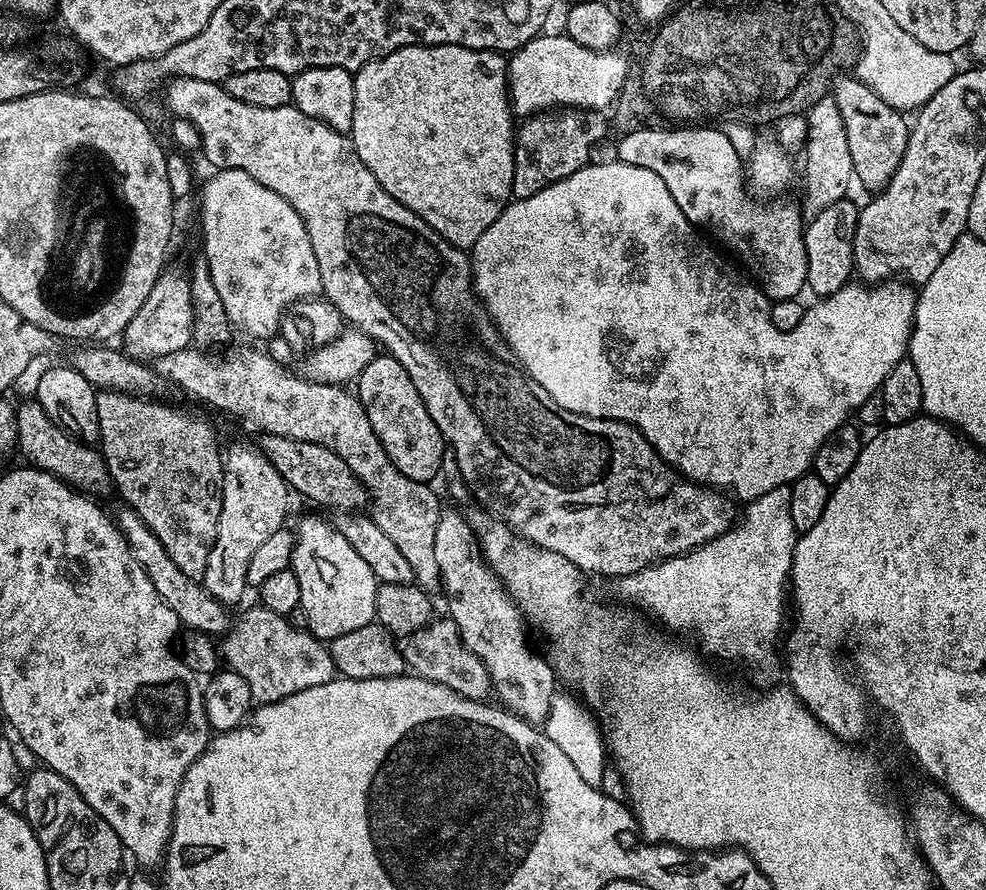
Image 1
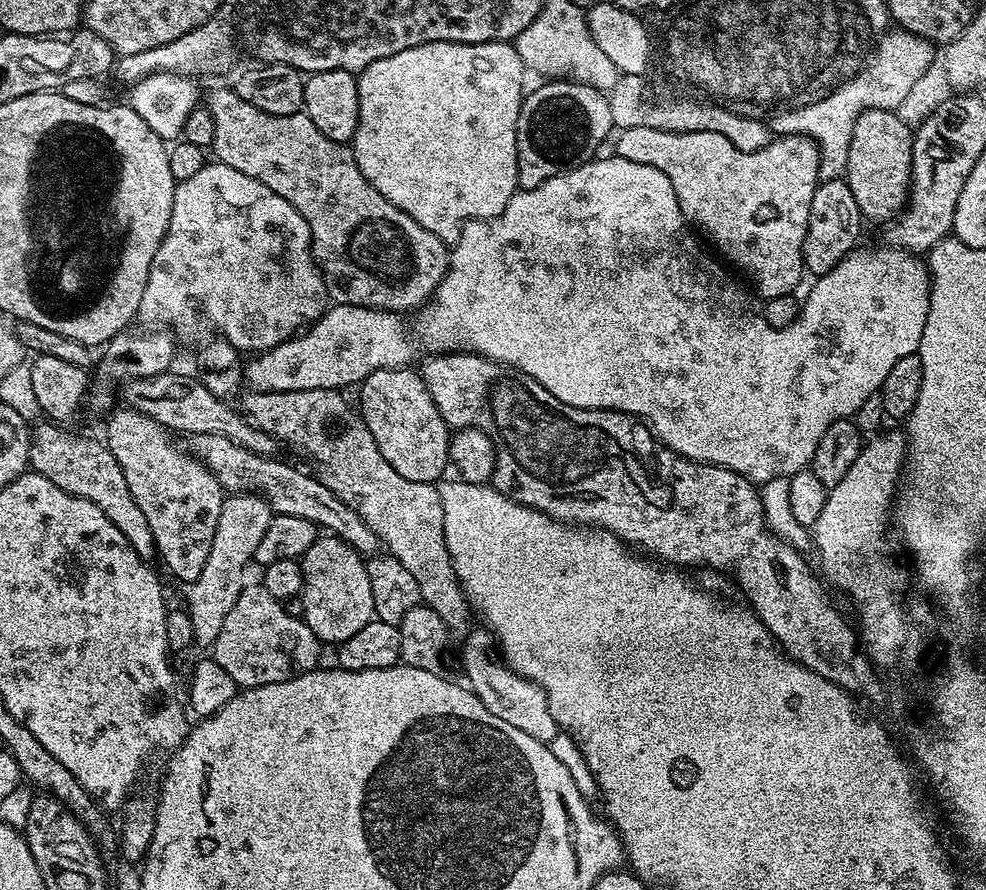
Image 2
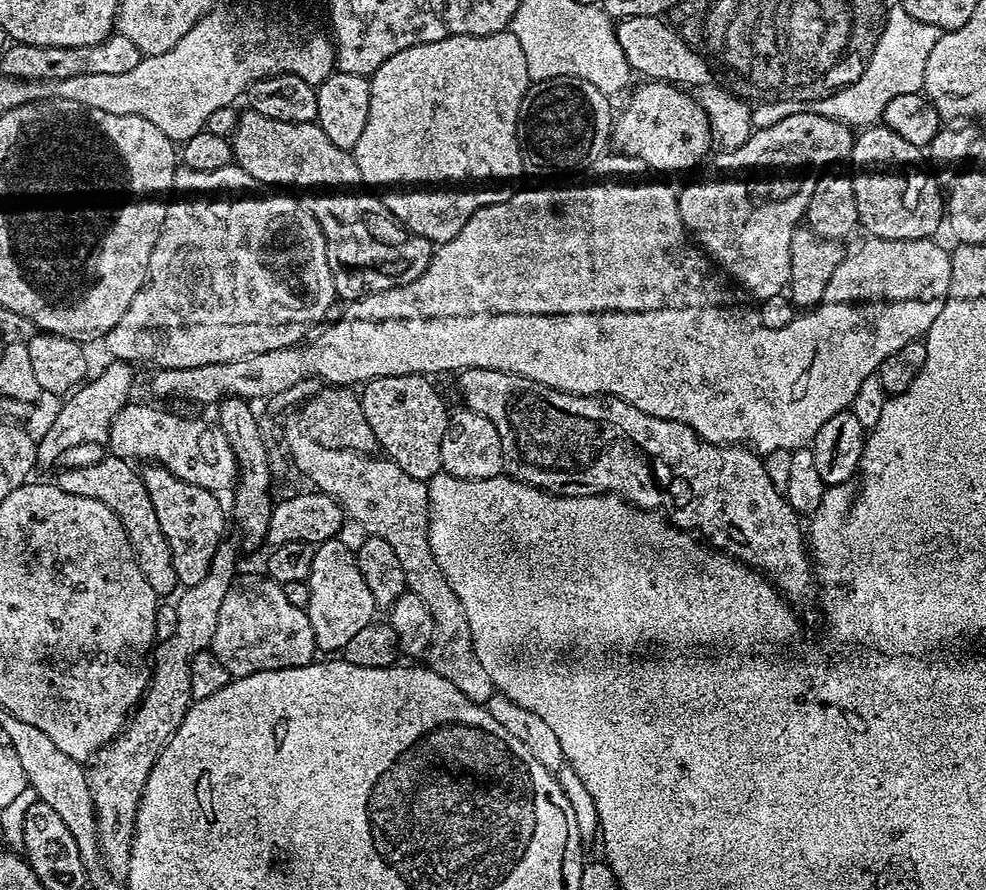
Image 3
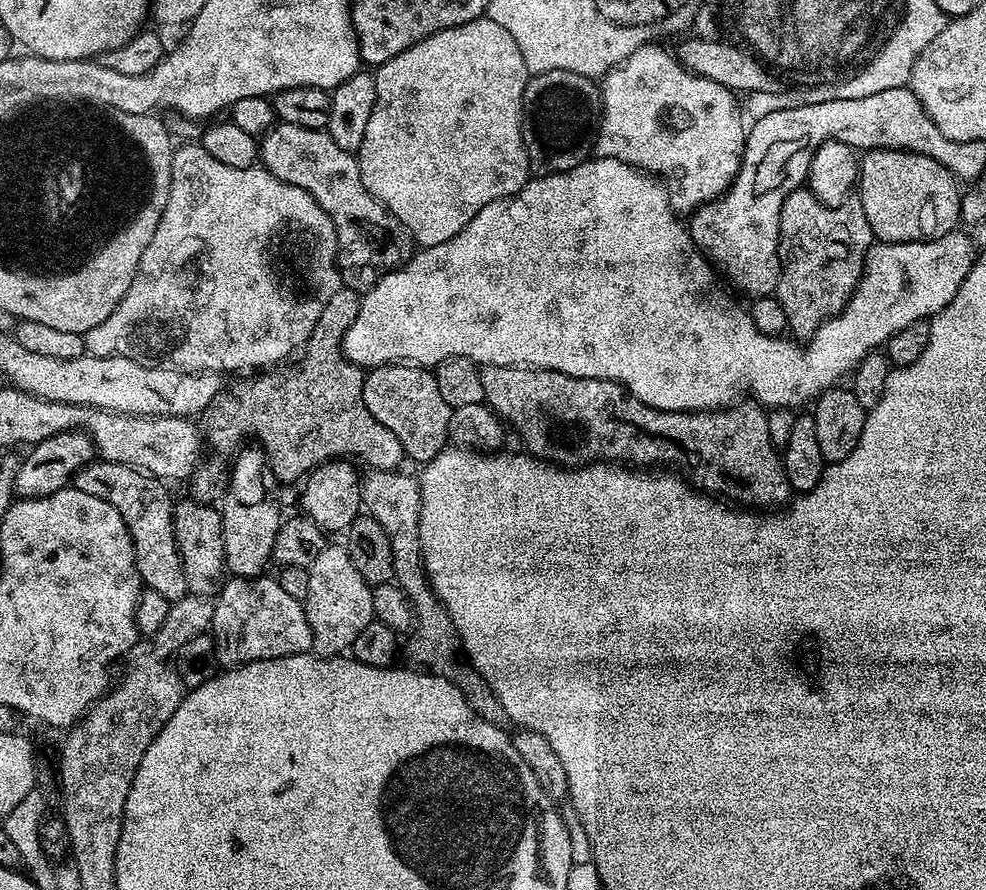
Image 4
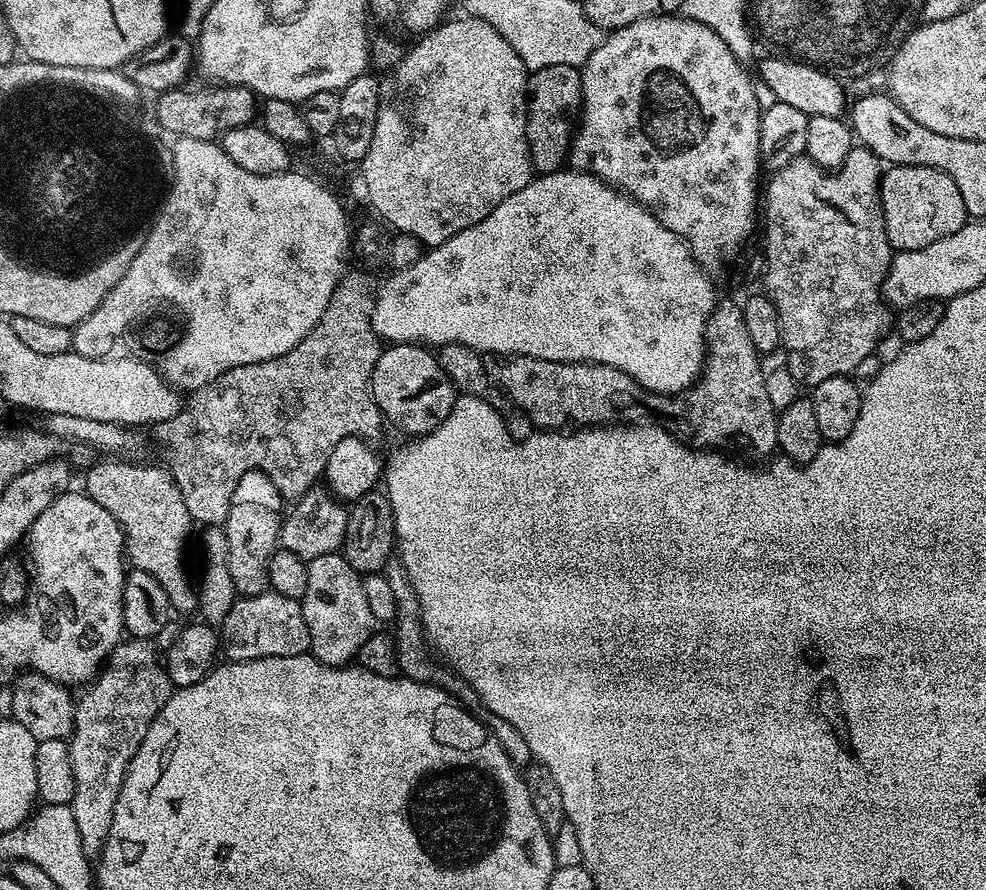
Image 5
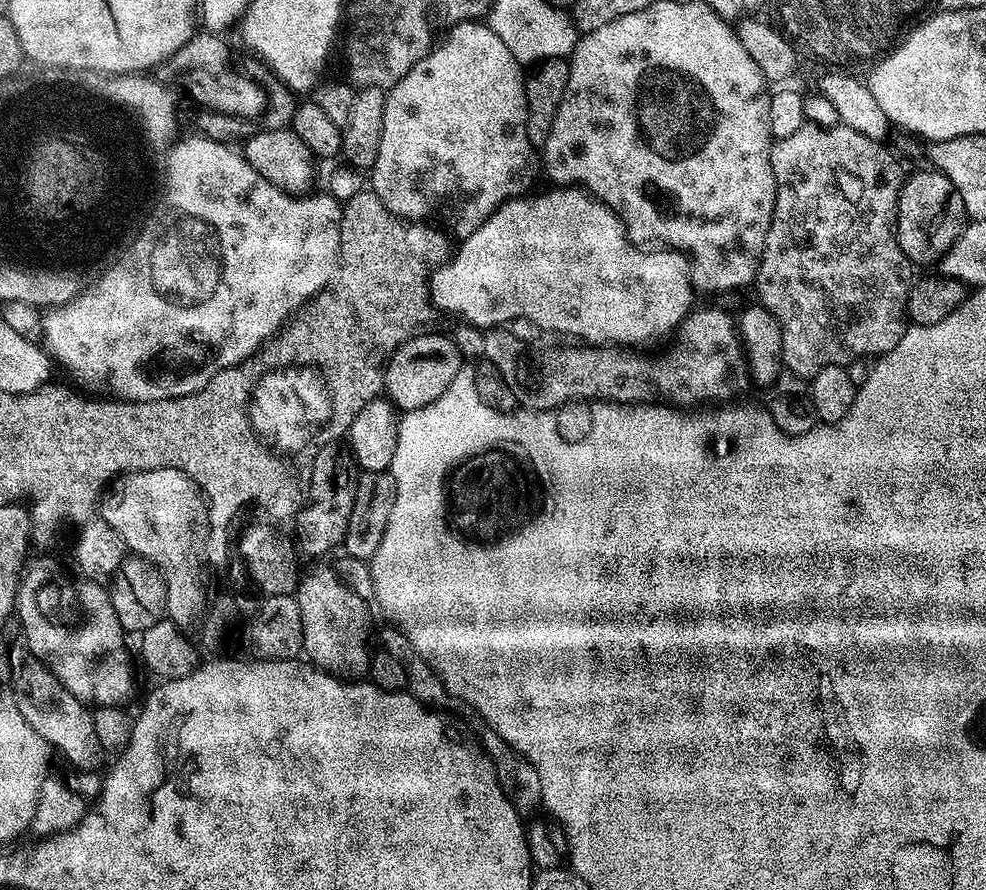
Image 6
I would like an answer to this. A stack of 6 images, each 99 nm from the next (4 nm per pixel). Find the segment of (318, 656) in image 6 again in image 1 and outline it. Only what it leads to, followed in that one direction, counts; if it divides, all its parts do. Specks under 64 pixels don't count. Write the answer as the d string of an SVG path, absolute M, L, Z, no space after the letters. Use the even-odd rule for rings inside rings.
M308 516L300 525L295 525L296 545L290 565L292 573L298 578L298 591L302 594L300 608L308 619L307 631L318 639L330 642L338 638L338 634L350 634L350 630L359 630L361 626L373 623L376 619L376 575L366 566L366 561L342 538L342 534L336 529L335 523L323 520L320 516Z

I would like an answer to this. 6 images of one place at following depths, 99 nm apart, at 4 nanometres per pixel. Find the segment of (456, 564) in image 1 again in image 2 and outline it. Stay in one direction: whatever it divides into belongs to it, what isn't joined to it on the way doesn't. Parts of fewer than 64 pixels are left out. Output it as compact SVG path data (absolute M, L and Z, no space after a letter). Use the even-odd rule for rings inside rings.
M487 627L469 631L464 644L464 672L468 675L467 687L490 710L490 714L510 722L510 726L518 726L525 734L530 734L538 742L548 744L555 738L558 731L554 718L550 714L550 706L542 689L534 682L522 678L514 670L510 670L507 664L501 662L494 652L494 637ZM465 643L465 644L464 644ZM496 660L497 661L496 661Z

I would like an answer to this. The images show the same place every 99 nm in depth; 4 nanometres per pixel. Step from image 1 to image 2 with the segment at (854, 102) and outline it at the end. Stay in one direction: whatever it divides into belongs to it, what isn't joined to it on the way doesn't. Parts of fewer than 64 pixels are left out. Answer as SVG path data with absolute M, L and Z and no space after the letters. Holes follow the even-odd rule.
M867 108L867 110L857 118L854 122L854 134L850 138L850 150L848 151L848 171L846 173L846 179L850 186L850 194L854 194L854 202L858 202L858 210L861 217L865 221L868 220L888 220L892 222L897 219L903 213L906 207L906 201L908 199L908 189L912 182L912 137L914 135L913 129L908 129L908 124L902 117L896 116L895 111L887 108Z

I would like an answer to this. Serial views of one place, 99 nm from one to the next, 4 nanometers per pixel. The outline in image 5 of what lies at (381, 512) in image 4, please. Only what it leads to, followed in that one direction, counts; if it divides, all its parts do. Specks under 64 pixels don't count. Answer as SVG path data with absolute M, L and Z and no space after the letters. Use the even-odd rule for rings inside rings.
M393 558L388 561L386 575L394 594L394 606L396 607L394 639L400 672L407 676L409 680L417 680L423 684L433 684L436 688L441 688L450 693L463 708L468 709L469 712L475 715L477 720L481 720L488 727L488 730L494 734L494 738L498 738L498 742L502 746L502 750L506 750L510 762L514 762L516 767L521 770L527 769L533 763L534 757L530 746L526 746L526 738L522 738L522 734L518 734L517 728L510 726L510 722L506 722L506 718L498 718L498 714L494 714L489 708L484 707L484 703L480 701L478 694L470 686L470 682L466 682L458 673L453 672L439 659L434 658L433 649L424 634L424 623L420 620L418 596L414 586L408 581L406 566L398 558Z

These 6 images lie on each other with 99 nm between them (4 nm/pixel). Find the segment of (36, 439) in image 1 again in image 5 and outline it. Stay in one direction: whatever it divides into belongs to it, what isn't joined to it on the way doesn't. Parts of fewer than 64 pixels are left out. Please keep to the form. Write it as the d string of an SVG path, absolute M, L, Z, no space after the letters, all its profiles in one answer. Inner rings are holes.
M100 458L100 461L84 476L83 491L98 506L106 506L110 514L120 523L120 529L124 532L126 556L132 568L142 568L149 572L157 582L166 590L168 602L173 613L197 611L196 584L188 577L188 564L184 561L183 548L188 544L188 535L192 532L194 521L186 510L186 502L180 493L180 487L171 471L160 468L147 468L144 464L127 464L124 458Z

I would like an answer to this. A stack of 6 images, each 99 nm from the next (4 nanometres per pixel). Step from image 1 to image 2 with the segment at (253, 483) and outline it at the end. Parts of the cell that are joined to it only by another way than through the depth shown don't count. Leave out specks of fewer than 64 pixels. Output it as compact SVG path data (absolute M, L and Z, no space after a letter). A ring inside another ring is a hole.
M259 494L225 495L222 514L218 514L218 530L214 530L214 542L210 545L210 558L206 558L202 574L198 574L195 582L186 588L186 607L192 623L192 635L197 641L211 642L218 638L218 630L222 630L226 614L230 614L234 602L238 602L238 594L246 586L244 571L248 563L253 563L258 542L262 542L262 534L266 534L266 526L270 526L273 515L272 507Z

